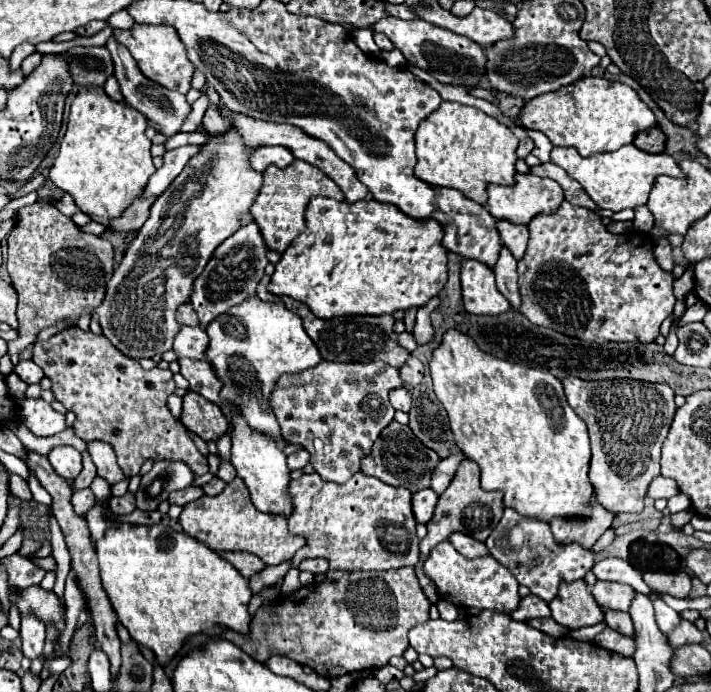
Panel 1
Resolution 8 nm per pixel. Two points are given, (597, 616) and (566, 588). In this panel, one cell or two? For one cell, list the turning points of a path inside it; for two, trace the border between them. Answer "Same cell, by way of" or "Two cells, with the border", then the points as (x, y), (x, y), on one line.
Same cell, by way of (584, 598)

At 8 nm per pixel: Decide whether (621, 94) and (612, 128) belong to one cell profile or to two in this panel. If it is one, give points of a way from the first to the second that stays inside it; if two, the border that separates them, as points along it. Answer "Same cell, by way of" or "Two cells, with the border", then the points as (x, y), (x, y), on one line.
Same cell, by way of (618, 111)

